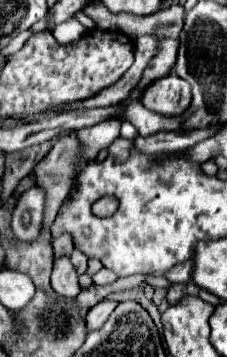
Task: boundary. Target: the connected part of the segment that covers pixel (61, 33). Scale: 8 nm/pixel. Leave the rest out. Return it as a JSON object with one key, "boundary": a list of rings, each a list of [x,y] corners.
{"boundary":[[[75,18],[57,25],[53,30],[53,35],[59,44],[65,45],[71,42],[78,41],[87,29]]]}

